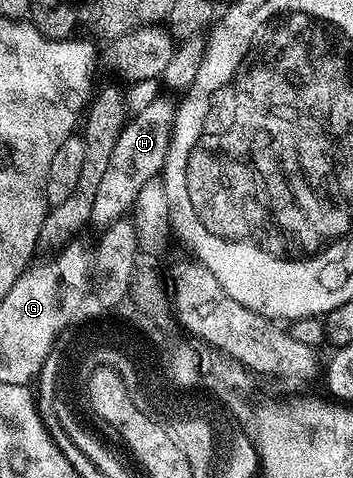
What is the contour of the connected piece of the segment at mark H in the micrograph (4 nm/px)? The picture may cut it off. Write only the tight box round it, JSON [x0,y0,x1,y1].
[91,96,175,229]

